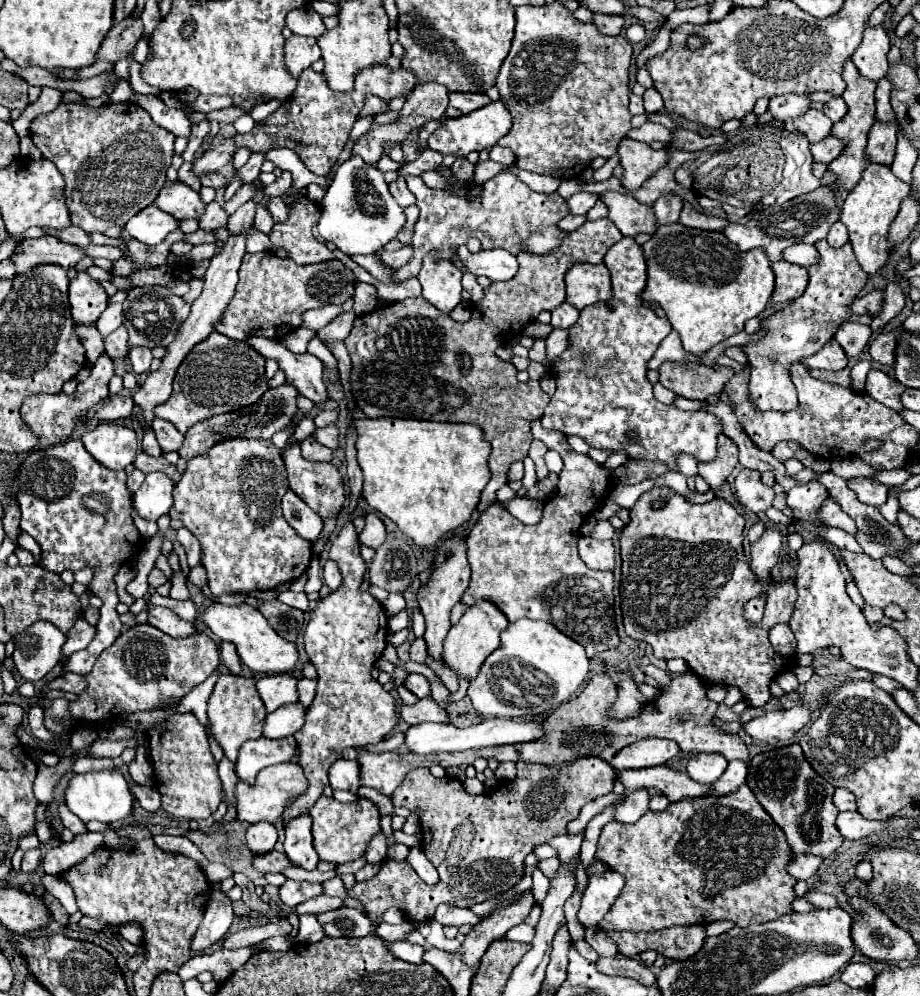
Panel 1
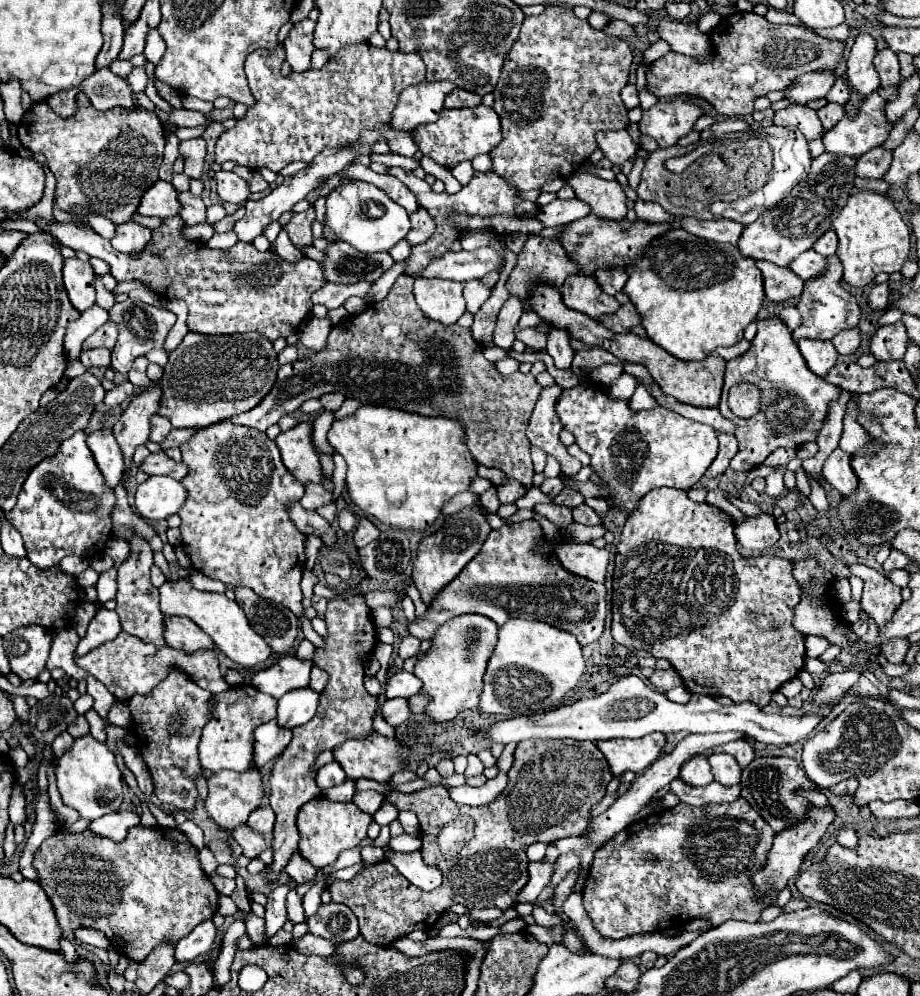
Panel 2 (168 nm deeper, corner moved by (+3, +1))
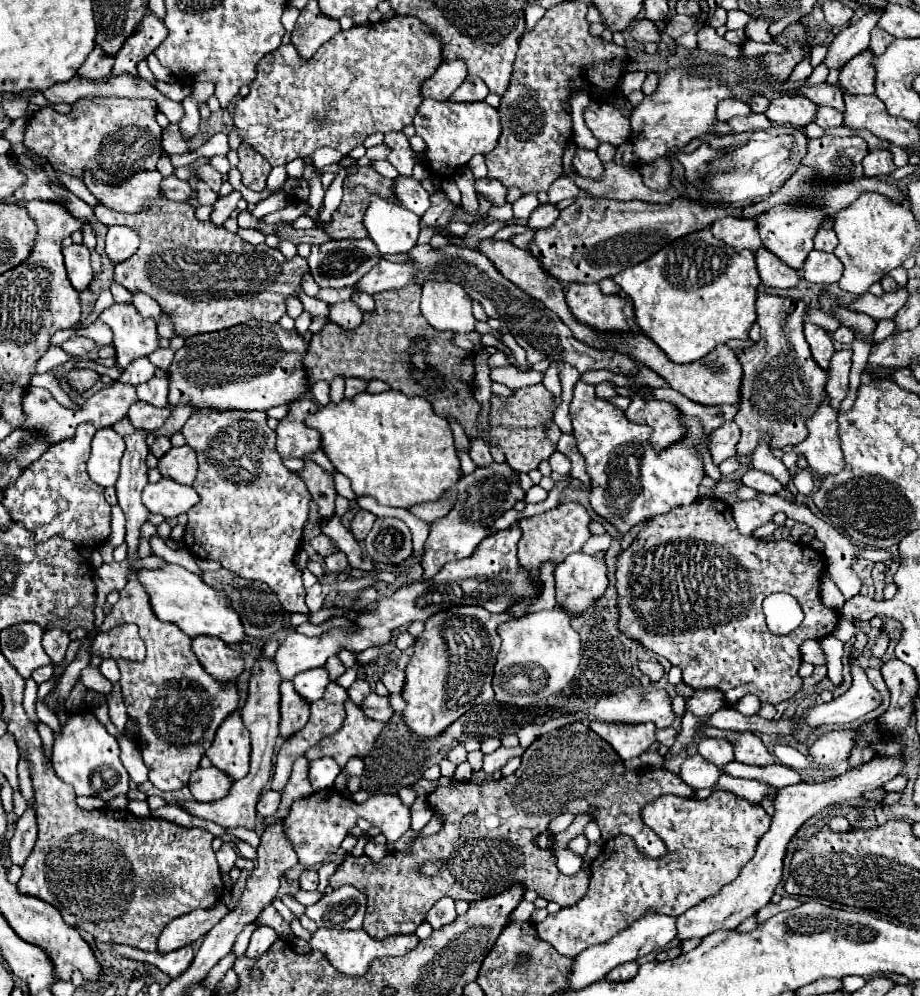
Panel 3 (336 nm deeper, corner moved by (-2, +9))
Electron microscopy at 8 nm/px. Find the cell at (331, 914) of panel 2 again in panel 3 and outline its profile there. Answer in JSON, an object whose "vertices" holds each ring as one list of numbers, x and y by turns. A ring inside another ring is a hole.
{"vertices":[[343,885,331,895,325,895,315,905,305,907,305,915,327,929,361,929,367,909,367,897,351,887]]}

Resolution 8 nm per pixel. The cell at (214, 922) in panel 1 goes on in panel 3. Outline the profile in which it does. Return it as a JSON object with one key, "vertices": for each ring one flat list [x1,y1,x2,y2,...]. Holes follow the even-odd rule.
{"vertices":[[187,945,187,947,181,947,181,949,175,949,175,951,169,951,169,953,145,953,141,949,133,949,133,947,113,947,117,953,129,957,129,959,135,959,135,961,147,961,155,967,159,967,165,975,169,975,171,979,175,979,177,975,185,973,187,967,191,965,193,961,193,947]]}

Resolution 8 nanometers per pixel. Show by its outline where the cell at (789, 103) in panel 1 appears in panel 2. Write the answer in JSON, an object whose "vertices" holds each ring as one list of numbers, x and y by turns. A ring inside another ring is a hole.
{"vertices":[[828,71,804,73,792,83,792,87,786,91,784,99,788,99,790,103,798,103,798,105,806,105,808,101,822,99,834,85,834,79,836,79,836,75,832,75]]}

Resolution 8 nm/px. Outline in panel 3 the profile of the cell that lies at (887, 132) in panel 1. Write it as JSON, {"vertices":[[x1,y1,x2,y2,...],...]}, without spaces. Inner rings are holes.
{"vertices":[[869,151,869,155,863,159,863,169,867,177,881,177,881,175,889,175,895,165,893,165,893,157,889,155,889,151]]}

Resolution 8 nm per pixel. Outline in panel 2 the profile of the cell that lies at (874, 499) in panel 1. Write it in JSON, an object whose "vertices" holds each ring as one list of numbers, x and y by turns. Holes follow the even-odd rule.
{"vertices":[[836,449,822,467,824,481,830,483,834,489,838,489,842,495,850,495,858,487,856,473,852,471,850,463,852,463,852,455,844,453,842,449]]}

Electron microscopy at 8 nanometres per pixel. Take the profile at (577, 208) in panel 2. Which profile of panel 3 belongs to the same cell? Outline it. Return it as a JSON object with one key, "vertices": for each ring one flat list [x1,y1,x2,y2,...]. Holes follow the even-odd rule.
{"vertices":[[539,205,527,219,527,227,529,229,545,229,549,227,555,219,559,217,559,211,555,209,555,205]]}

